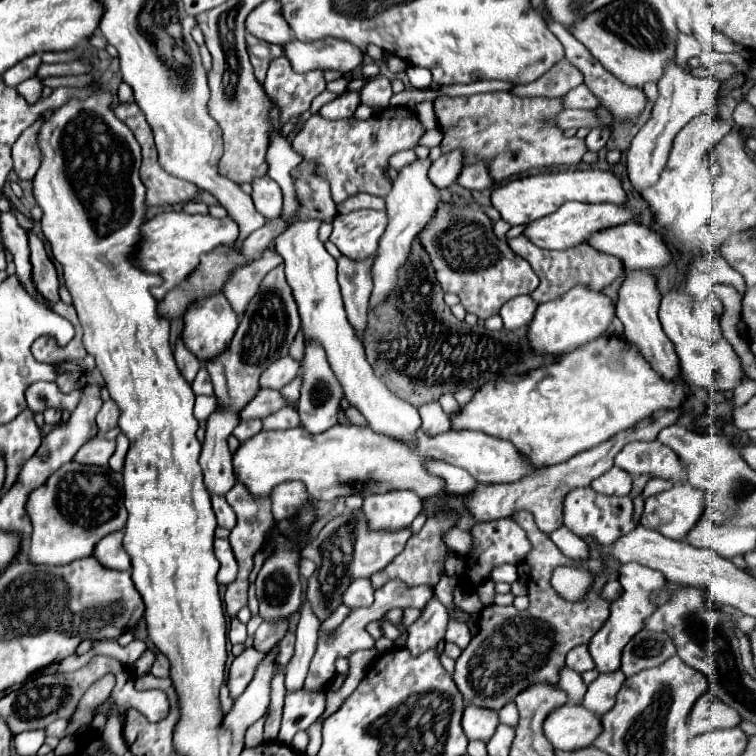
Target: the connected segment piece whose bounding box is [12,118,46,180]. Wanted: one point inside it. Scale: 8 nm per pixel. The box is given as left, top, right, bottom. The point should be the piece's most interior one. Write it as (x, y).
(26, 155)

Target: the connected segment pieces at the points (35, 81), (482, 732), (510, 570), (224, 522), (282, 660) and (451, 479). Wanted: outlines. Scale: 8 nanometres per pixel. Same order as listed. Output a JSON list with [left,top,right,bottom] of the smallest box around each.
[[16,77,43,105],[462,706,498,742],[490,564,518,584],[212,498,236,530],[278,632,294,666],[428,462,476,492]]

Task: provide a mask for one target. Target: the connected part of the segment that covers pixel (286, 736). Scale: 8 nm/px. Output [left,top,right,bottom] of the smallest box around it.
[278,690,326,746]

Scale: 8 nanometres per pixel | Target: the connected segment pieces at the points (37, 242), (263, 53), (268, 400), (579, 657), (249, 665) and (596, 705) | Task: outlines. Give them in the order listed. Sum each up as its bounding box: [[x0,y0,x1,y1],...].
[[28,232,60,304],[246,34,284,84],[240,388,288,420],[568,644,594,672],[228,648,266,698],[582,670,624,716]]

